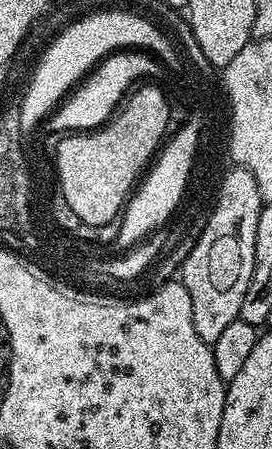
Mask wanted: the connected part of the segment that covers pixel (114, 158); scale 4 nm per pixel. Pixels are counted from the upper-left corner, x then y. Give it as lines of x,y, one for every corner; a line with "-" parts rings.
144,89
144,93
136,93
136,97
132,97
132,105
120,113
120,121
116,121
116,125
108,125
104,133
92,133
92,137
72,137
72,141
64,141
64,145
60,145
60,157
55,161
55,176
60,177
58,193
70,203
71,209
81,219
81,226
91,227
96,221
108,221
108,217
116,215
116,205
120,205
124,189
132,185
136,169
146,169
152,165
160,149
156,143
157,137
167,138
164,121
168,121
164,97
160,97
156,89

